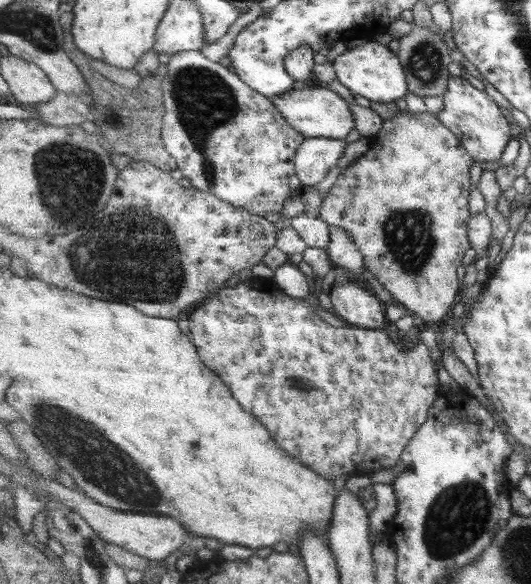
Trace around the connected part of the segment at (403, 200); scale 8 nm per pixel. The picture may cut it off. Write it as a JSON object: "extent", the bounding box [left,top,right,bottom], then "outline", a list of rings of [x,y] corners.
{"extent":[319,109,477,324],"outline":[[[411,109],[400,110],[395,117],[385,121],[385,127],[383,127],[383,131],[379,133],[379,136],[372,136],[371,139],[373,139],[373,147],[341,175],[339,182],[331,188],[330,194],[324,199],[319,217],[330,225],[339,225],[339,227],[347,229],[353,235],[355,243],[364,252],[366,267],[384,285],[384,288],[393,295],[395,300],[412,310],[415,316],[419,316],[425,322],[433,321],[433,323],[444,324],[463,295],[460,268],[463,267],[467,253],[472,247],[469,235],[470,221],[474,217],[470,207],[471,194],[474,188],[471,185],[471,167],[477,162],[468,153],[466,147],[463,146],[462,139],[458,137],[458,134],[453,129],[449,129],[439,115],[433,115],[430,112],[415,113]]]}

